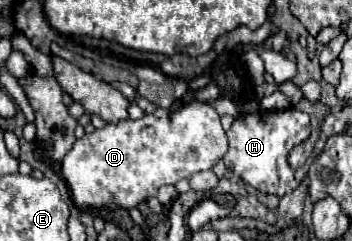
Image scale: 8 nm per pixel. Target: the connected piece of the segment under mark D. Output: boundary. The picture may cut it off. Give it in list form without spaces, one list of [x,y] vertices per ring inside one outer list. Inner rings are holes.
[[[190,102],[180,110],[156,108],[140,120],[106,124],[76,140],[64,156],[62,176],[78,208],[134,208],[156,196],[164,184],[176,184],[200,170],[210,170],[228,150],[228,138],[212,104]]]

